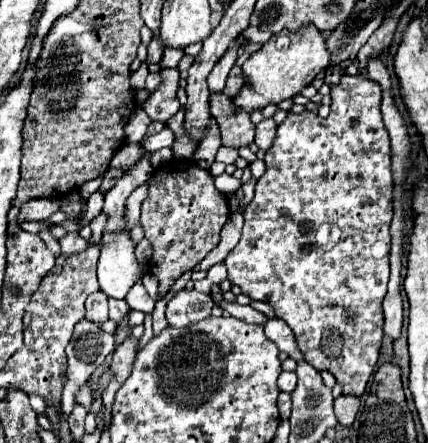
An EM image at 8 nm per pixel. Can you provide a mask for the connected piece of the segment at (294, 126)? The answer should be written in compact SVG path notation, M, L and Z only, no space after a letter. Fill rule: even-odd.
M344 75L338 85L332 85L330 91L332 105L330 105L330 115L326 119L320 119L318 115L312 115L308 111L302 113L288 113L284 123L278 125L276 129L276 139L272 147L266 151L264 163L266 171L264 175L256 181L256 191L254 199L248 203L244 211L244 231L238 241L238 245L228 253L224 259L224 265L228 269L228 279L232 285L238 285L244 295L248 295L254 301L264 301L272 305L276 311L276 317L286 321L288 327L294 331L298 349L302 351L304 359L316 367L318 371L330 371L336 381L342 385L342 393L352 393L352 395L362 395L366 389L366 383L370 375L374 373L380 343L382 343L382 299L386 295L386 283L390 275L390 265L388 265L388 253L390 253L390 221L392 221L392 173L390 173L390 139L382 123L380 115L380 87L370 81L366 75ZM320 227L328 227L328 235L320 235Z

